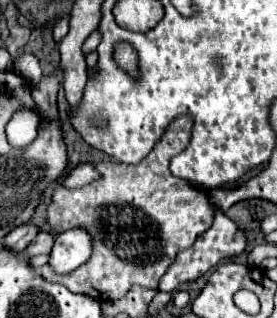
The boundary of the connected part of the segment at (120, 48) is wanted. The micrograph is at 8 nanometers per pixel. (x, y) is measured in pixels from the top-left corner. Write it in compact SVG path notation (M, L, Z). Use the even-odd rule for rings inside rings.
M118 43L114 47L114 61L118 63L118 67L122 67L134 79L140 77L140 71L138 71L138 53L136 53L136 49L130 43Z

